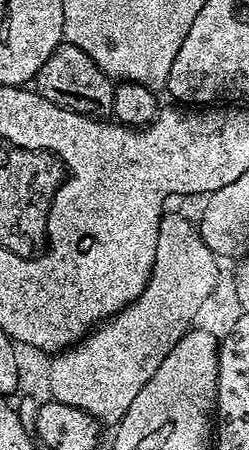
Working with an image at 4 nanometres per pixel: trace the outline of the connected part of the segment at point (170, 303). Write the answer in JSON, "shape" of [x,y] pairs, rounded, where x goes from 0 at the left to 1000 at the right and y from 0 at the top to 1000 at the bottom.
{"shape":[[[687,558],[683,571],[647,569],[606,600],[606,622],[542,669],[442,709],[394,720],[333,747],[293,771],[241,780],[193,820],[189,851],[205,858],[201,884],[229,896],[325,909],[357,918],[402,942],[474,942],[498,918],[534,900],[534,882],[566,873],[570,860],[606,844],[647,802],[687,782],[711,756],[751,742],[767,727],[763,700],[799,676],[799,656],[831,647],[831,600],[855,591],[855,567],[767,567],[767,558]]]}

